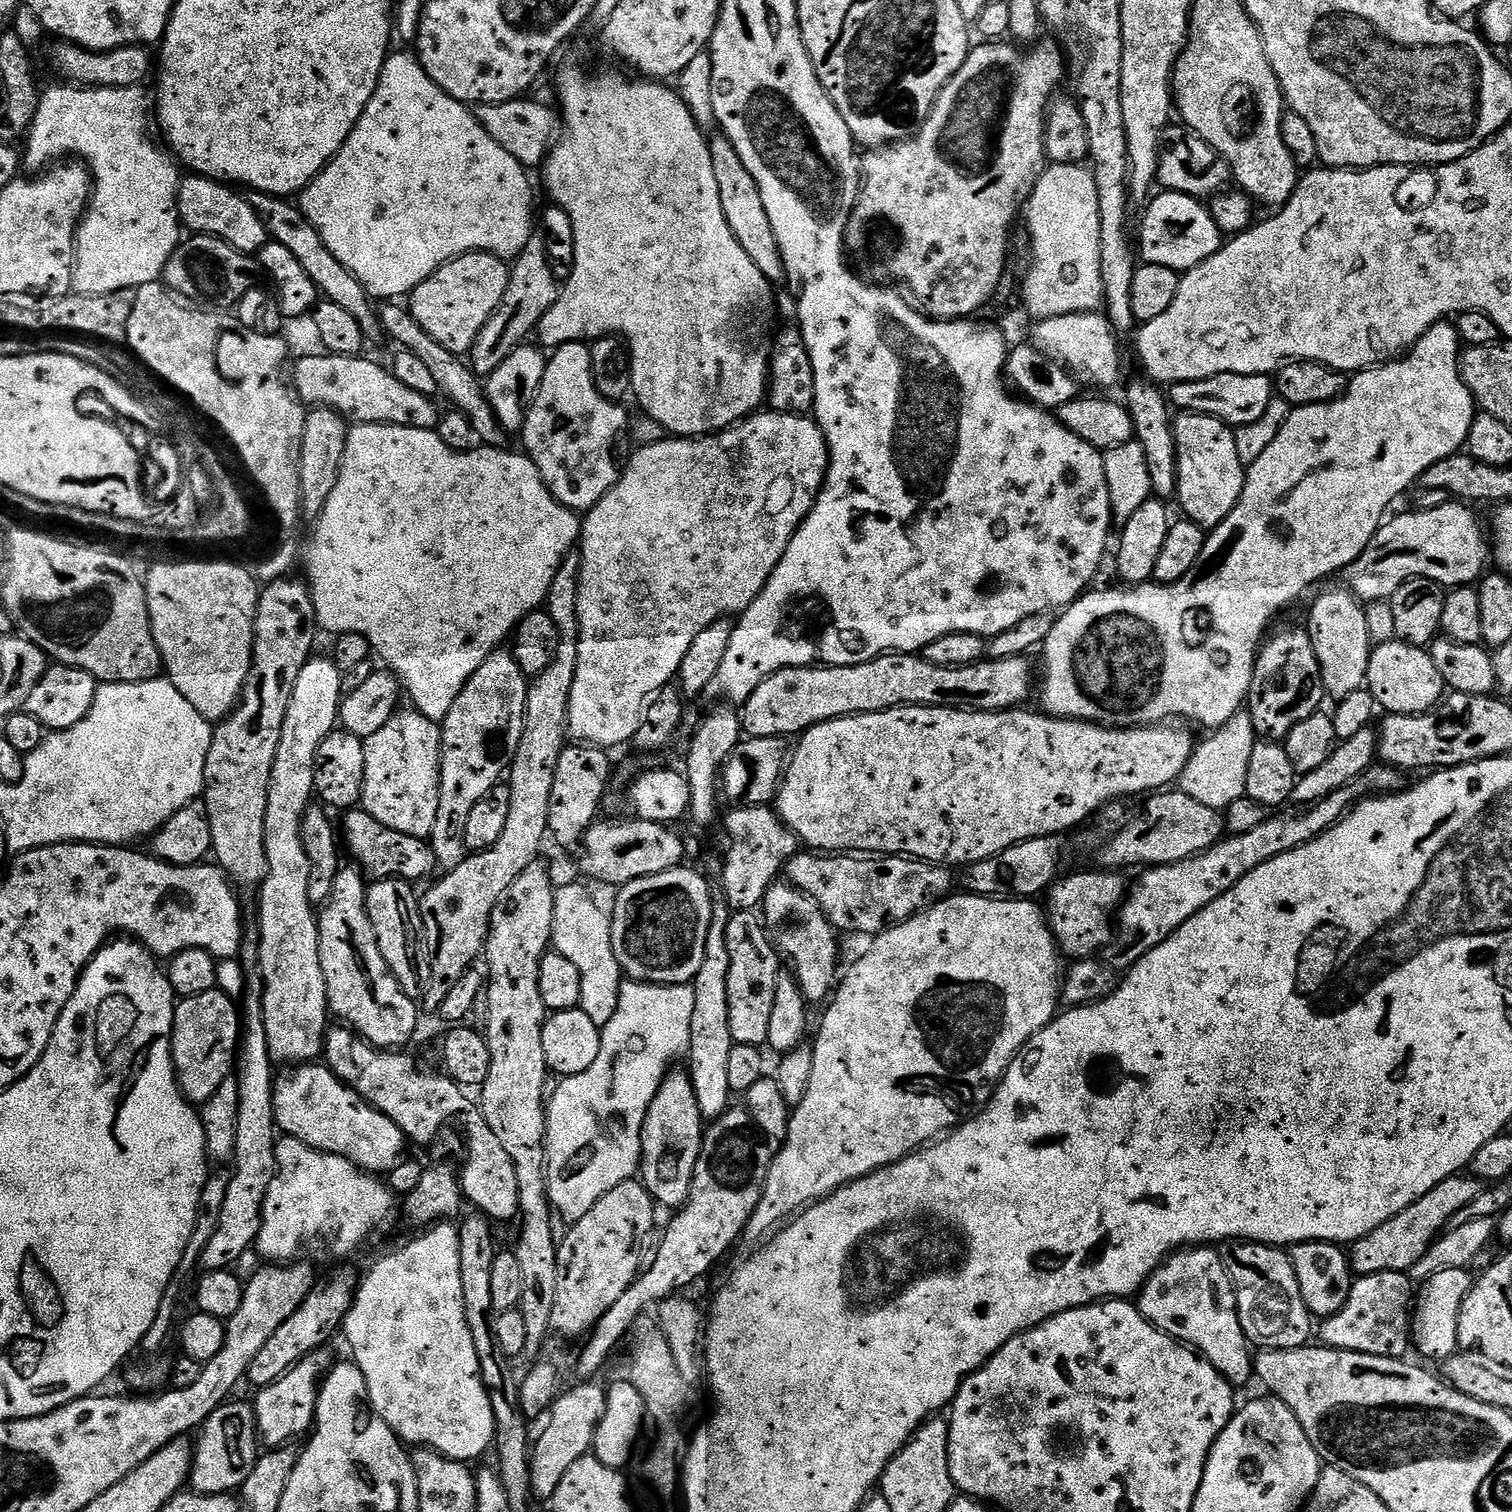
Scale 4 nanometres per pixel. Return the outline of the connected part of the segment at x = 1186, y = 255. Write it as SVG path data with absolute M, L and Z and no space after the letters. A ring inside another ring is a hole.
M1167 190L1159 194L1161 196L1153 195L1147 201L1148 209L1140 220L1138 256L1144 264L1169 267L1170 270L1183 274L1206 262L1206 258L1210 258L1222 247L1222 233L1214 222L1211 211L1195 196Z

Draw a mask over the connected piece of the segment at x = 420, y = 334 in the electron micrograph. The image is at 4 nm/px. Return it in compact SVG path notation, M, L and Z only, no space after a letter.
M381 303L378 313L385 337L389 341L392 339L394 343L400 344L396 346L399 346L403 351L418 354L419 360L428 368L430 375L434 377L434 383L438 385L439 395L445 396L452 403L449 405L455 411L462 413L470 422L470 426L481 445L490 448L501 447L505 443L503 440L506 439L506 433L490 406L481 377L477 376L465 361L463 364L460 361L463 359L457 353L446 350L446 346L438 346L438 342L434 342L434 338L430 338L430 334L426 334L426 330L422 330L422 326L418 326L418 322L414 322L412 313L403 303Z

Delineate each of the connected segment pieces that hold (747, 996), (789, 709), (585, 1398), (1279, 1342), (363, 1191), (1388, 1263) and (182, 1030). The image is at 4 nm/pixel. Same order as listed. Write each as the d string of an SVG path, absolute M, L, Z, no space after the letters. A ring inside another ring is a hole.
M733 911L726 928L726 946L730 950L730 1034L737 1044L763 1045L770 1030L776 975L782 971L781 957L763 919L755 911Z
M885 654L877 660L865 664L855 664L849 668L831 666L813 666L811 668L787 668L768 676L750 694L742 706L742 728L749 737L778 736L795 737L803 734L816 724L827 720L837 720L843 716L860 716L864 712L884 712L887 708L905 706L927 706L930 708L963 708L978 712L1002 712L1016 710L1028 695L1033 695L1032 664L1028 656L993 660L985 658L979 664L965 668L947 668L934 666L920 654Z
M580 1382L577 1388L572 1388L569 1392L561 1391L553 1401L550 1415L547 1417L548 1425L540 1432L540 1437L535 1437L534 1443L530 1448L530 1482L532 1483L532 1495L537 1501L551 1501L554 1490L558 1490L558 1485L562 1482L566 1470L570 1470L570 1466L574 1466L574 1462L578 1462L578 1458L589 1455L593 1451L592 1444L597 1443L596 1431L600 1429L600 1422L604 1419L604 1413L608 1406L608 1394L605 1385L592 1384L596 1382Z
M1224 1242L1218 1251L1236 1291L1236 1313L1249 1345L1279 1352L1305 1347L1314 1336L1314 1317L1302 1298L1291 1255L1280 1246L1251 1242Z
M284 1136L276 1141L276 1177L264 1199L262 1226L255 1247L268 1262L292 1262L297 1259L300 1244L311 1240L328 1240L336 1256L348 1256L360 1248L367 1236L372 1236L392 1216L394 1193L379 1175L364 1172L354 1162L329 1152L319 1152L301 1140Z
M1461 1174L1446 1178L1446 1182L1438 1182L1430 1194L1422 1194L1418 1202L1414 1202L1406 1210L1398 1212L1390 1222L1378 1226L1370 1234L1360 1240L1353 1240L1348 1252L1348 1262L1352 1265L1357 1277L1383 1272L1411 1273L1415 1264L1430 1250L1430 1246L1451 1225L1454 1214L1462 1210L1462 1206L1470 1206L1474 1198L1482 1190L1481 1181L1471 1174Z
M214 987L206 994L183 997L172 1023L172 1061L184 1097L201 1106L233 1075L240 1046L242 1012L237 1001Z

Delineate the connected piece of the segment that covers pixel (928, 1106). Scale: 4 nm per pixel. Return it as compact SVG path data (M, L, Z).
M949 894L943 900L938 901L919 912L917 916L911 916L908 920L904 920L901 924L896 924L892 928L887 928L881 932L879 936L871 941L872 944L852 965L848 968L848 973L843 973L842 979L839 981L838 987L835 989L834 995L831 997L828 1009L824 1012L824 1017L820 1020L820 1033L816 1036L816 1044L811 1045L812 1057L814 1058L814 1070L810 1074L810 1090L806 1090L806 1098L802 1098L800 1104L795 1105L794 1111L790 1115L790 1126L788 1127L788 1136L782 1141L784 1148L775 1153L772 1157L772 1165L768 1171L766 1178L766 1186L764 1187L764 1197L758 1202L758 1206L754 1210L754 1214L750 1218L750 1222L744 1228L742 1237L743 1243L752 1244L751 1246L760 1246L769 1239L773 1230L779 1229L789 1218L797 1215L801 1210L810 1204L815 1204L818 1200L824 1200L830 1193L838 1191L842 1186L846 1186L855 1180L861 1180L864 1176L870 1175L871 1172L877 1172L880 1168L888 1168L892 1164L904 1160L907 1156L911 1156L913 1152L919 1152L921 1148L933 1143L937 1138L943 1137L952 1131L953 1128L959 1128L965 1120L977 1115L983 1109L984 1105L992 1099L994 1089L997 1083L1003 1080L1006 1070L1011 1066L1012 1059L1024 1048L1025 1044L1032 1039L1034 1034L1038 1034L1052 1020L1056 1019L1060 1003L1060 986L1062 983L1062 967L1060 968L1060 960L1062 961L1062 953L1056 946L1056 939L1052 936L1052 929L1048 927L1048 917L1045 909L1036 905L1037 901L1032 898L997 898L994 896L974 896L971 894Z

